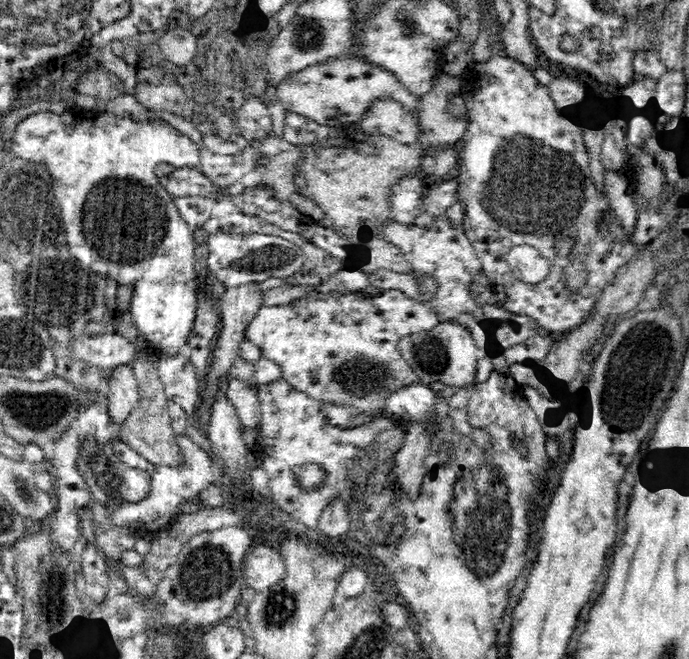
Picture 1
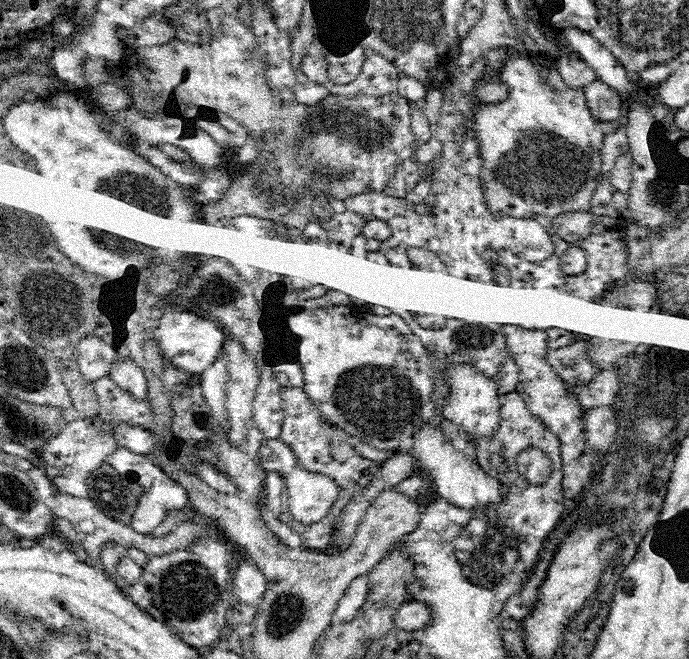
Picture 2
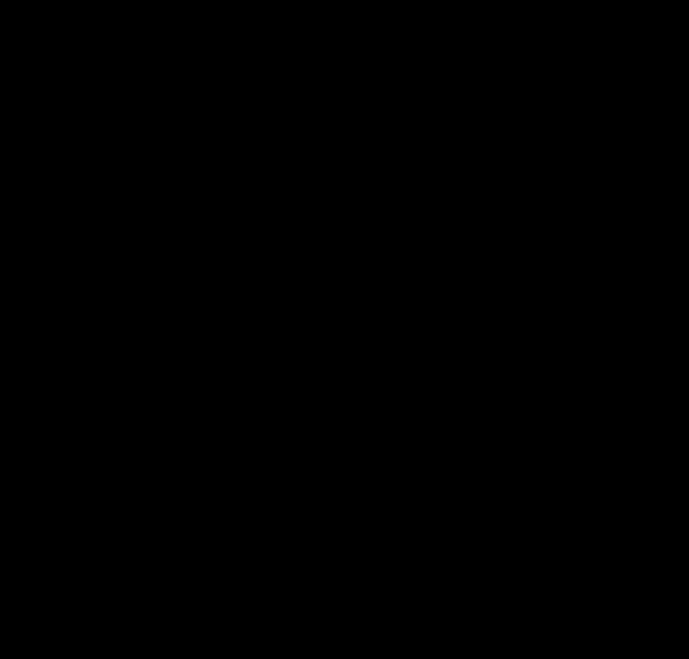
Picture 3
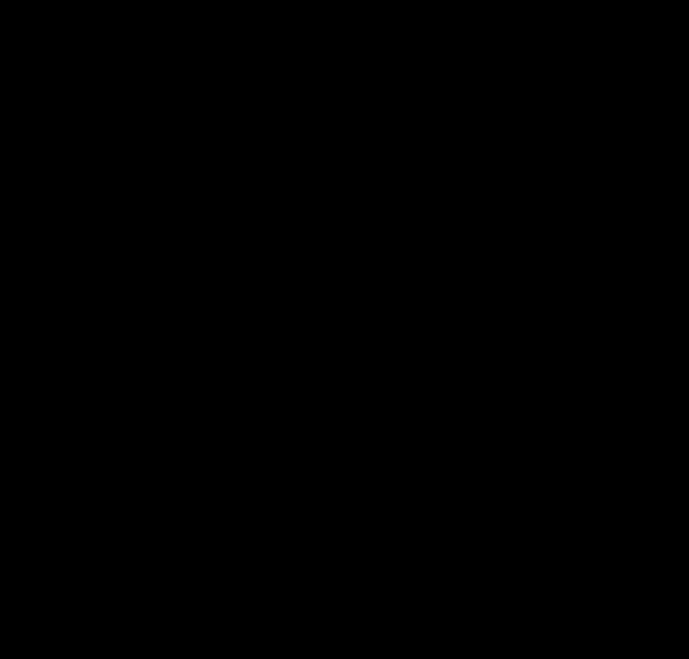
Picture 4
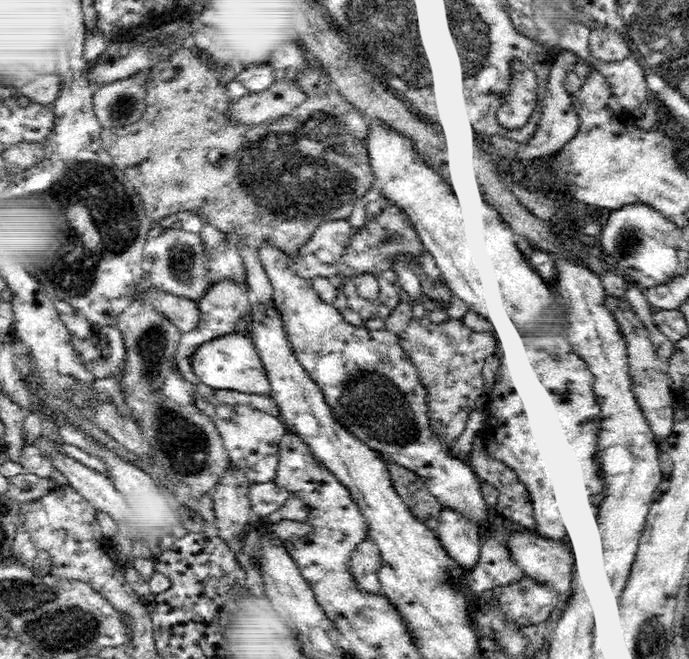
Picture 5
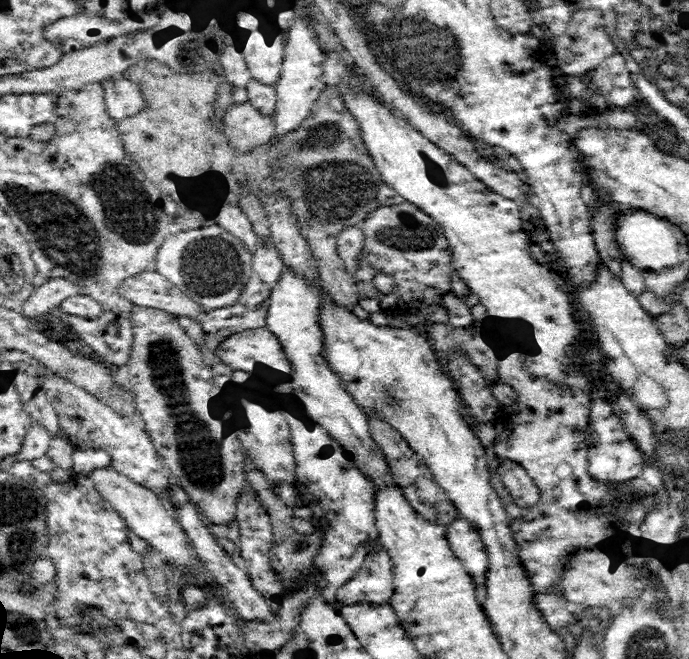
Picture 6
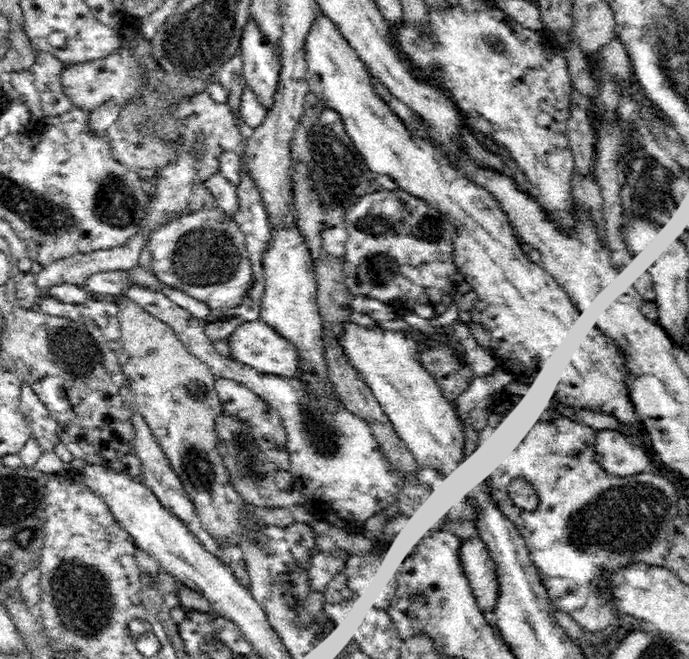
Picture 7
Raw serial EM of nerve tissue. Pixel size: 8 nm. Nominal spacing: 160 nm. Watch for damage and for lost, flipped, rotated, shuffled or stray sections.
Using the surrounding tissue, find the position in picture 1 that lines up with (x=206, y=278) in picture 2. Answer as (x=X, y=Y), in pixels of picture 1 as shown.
(x=191, y=269)

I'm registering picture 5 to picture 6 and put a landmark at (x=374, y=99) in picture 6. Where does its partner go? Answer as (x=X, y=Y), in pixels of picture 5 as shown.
(x=368, y=93)

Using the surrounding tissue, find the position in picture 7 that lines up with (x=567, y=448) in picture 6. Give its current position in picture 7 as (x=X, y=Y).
(x=574, y=453)

